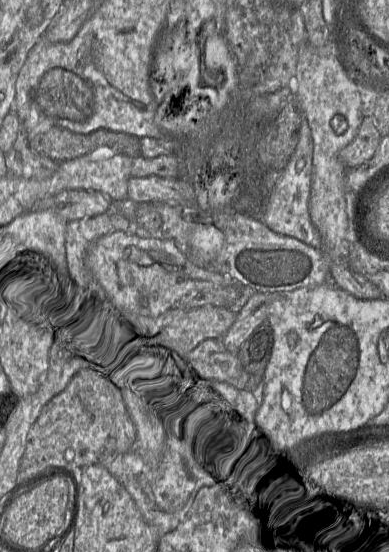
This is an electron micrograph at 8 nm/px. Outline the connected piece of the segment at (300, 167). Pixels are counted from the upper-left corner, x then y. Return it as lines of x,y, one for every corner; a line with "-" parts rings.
302,114
300,136
287,165
282,170
272,170
265,175
260,194
266,196
265,210
257,215
272,231
296,238
303,243
322,249
322,238
309,215
309,198
312,183
313,139
307,119

